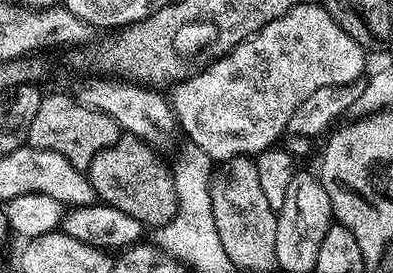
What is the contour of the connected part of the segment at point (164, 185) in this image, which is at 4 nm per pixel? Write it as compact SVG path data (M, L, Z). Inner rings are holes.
M131 136L119 137L116 144L101 150L92 160L88 177L95 195L105 205L120 208L128 216L136 216L143 227L167 226L178 215L174 176L169 165L161 162L159 151Z

